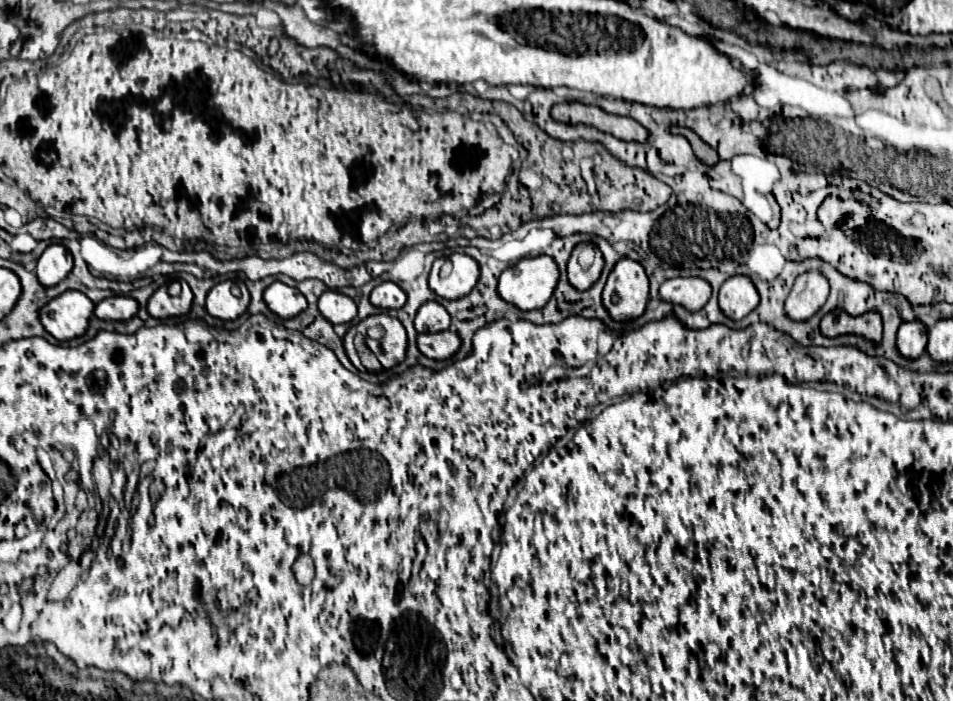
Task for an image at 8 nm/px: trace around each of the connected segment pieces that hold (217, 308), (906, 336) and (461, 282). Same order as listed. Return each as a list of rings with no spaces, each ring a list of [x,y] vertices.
[[[222,281],[216,287],[210,289],[206,297],[206,311],[222,321],[234,321],[238,319],[248,307],[248,297],[246,303],[232,293],[232,281]]]
[[[920,321],[902,323],[898,329],[898,353],[906,359],[920,357],[926,349],[926,327]]]
[[[452,253],[450,261],[452,261],[452,273],[448,277],[440,277],[440,265],[442,265],[444,257],[436,259],[428,277],[428,285],[430,291],[434,291],[438,297],[454,301],[464,297],[466,293],[470,293],[474,289],[474,285],[478,283],[478,263],[468,257],[468,255],[460,255],[460,253]]]

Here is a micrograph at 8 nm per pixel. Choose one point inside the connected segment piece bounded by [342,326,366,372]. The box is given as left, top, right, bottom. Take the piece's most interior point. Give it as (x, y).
(348, 340)

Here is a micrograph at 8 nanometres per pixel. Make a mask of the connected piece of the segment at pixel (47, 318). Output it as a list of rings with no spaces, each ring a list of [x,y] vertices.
[[[66,291],[40,311],[44,329],[58,341],[82,337],[94,313],[94,303],[80,291]]]

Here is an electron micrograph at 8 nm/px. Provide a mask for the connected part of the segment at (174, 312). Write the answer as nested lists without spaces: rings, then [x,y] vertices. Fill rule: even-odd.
[[[182,281],[182,293],[180,297],[170,297],[168,287],[160,287],[148,301],[148,313],[154,319],[166,319],[166,317],[180,317],[188,315],[192,307],[192,291],[186,281]]]

